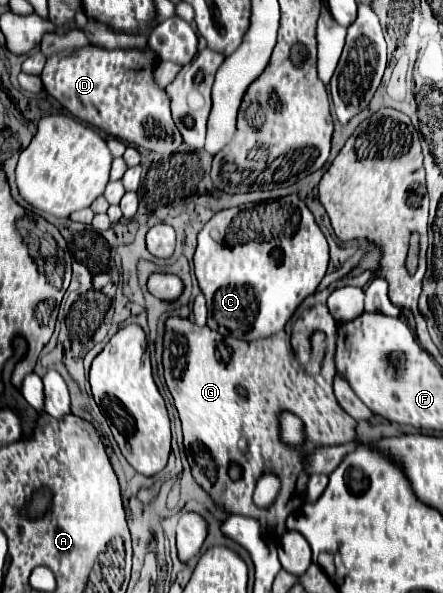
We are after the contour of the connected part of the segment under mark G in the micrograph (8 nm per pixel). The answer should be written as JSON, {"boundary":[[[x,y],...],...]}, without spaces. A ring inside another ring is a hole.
{"boundary":[[[327,308],[317,314],[323,314],[317,330],[327,336],[327,352],[321,368],[313,374],[301,366],[293,366],[293,350],[285,332],[271,338],[245,342],[225,338],[209,326],[201,328],[187,318],[171,316],[165,322],[165,382],[179,410],[193,478],[219,506],[231,514],[257,518],[265,536],[273,534],[275,538],[281,538],[287,516],[301,508],[305,496],[305,490],[299,488],[299,478],[303,472],[299,454],[279,442],[279,412],[289,410],[299,414],[299,418],[305,422],[305,432],[315,446],[335,446],[355,440],[357,422],[339,406],[333,394],[337,322],[331,318]],[[229,464],[239,464],[243,470],[237,482],[233,482],[227,474]],[[267,470],[279,474],[283,484],[283,502],[273,502],[267,510],[263,510],[253,504],[253,490],[259,474],[267,474]]]}

